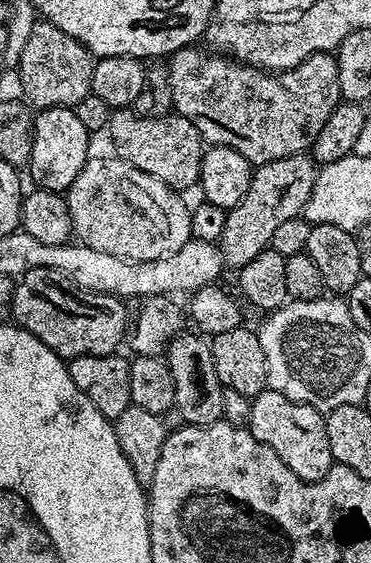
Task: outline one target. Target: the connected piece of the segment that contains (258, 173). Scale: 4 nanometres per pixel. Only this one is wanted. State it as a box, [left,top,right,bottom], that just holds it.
[218,152,317,267]

